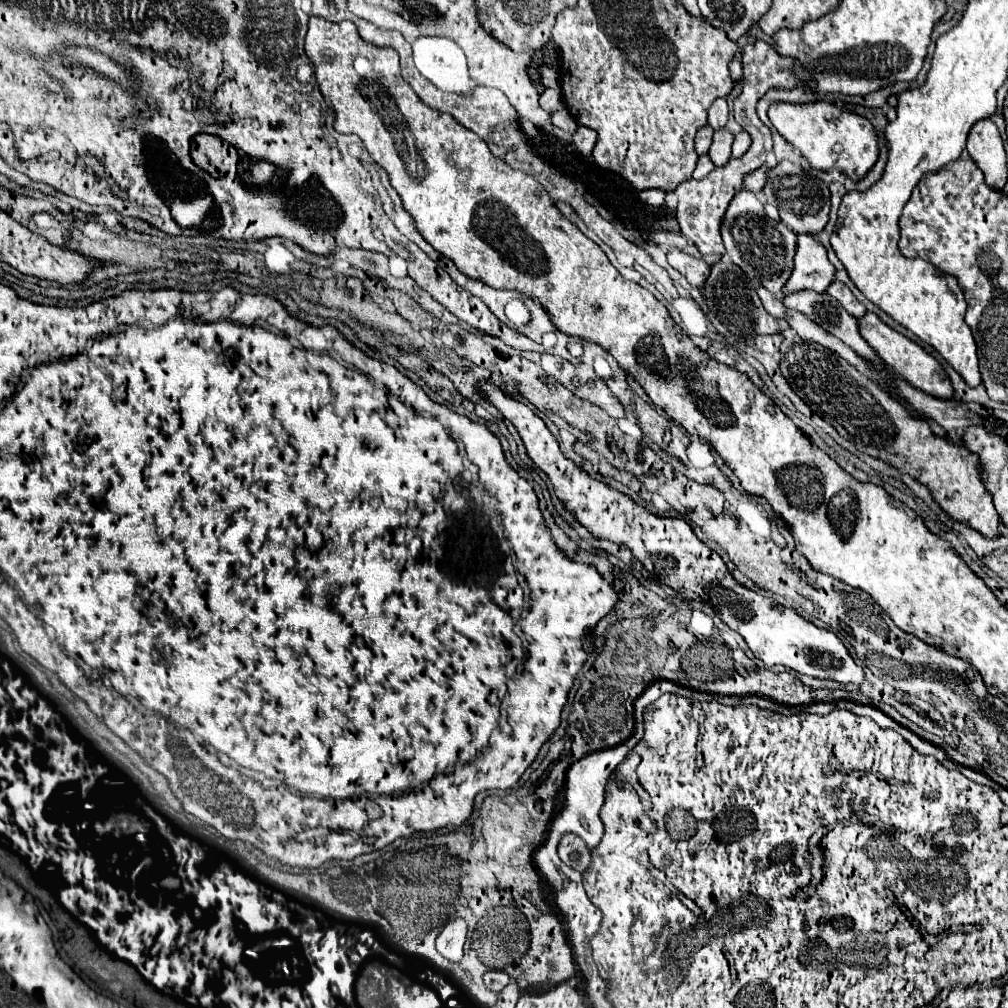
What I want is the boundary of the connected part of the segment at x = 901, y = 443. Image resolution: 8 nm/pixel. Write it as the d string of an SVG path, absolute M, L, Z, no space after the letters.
M796 334L790 336L790 338L784 338L784 342L782 342L780 370L782 370L782 376L786 378L786 382L792 386L792 390L812 408L812 412L816 412L820 418L824 418L828 424L832 424L842 438L854 442L860 452L864 452L864 454L868 454L872 458L878 458L878 460L898 468L900 472L910 474L916 482L924 484L930 490L934 502L952 520L962 522L962 524L978 530L986 538L996 538L1000 534L998 528L1000 528L1002 520L994 512L990 492L986 490L986 486L982 482L982 466L978 466L976 456L966 446L956 446L956 444L950 444L944 438L936 436L924 420L912 418L900 402L890 398L890 394L886 394L870 378L860 374L844 358L840 358L838 354L826 350L824 346L818 346L814 342L802 340Z

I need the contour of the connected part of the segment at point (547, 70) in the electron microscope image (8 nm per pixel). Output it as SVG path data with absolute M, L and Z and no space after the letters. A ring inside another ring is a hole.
M540 64L540 66L538 66L538 72L540 72L542 84L544 84L546 88L558 88L558 70L554 70L554 68L546 66L546 64Z

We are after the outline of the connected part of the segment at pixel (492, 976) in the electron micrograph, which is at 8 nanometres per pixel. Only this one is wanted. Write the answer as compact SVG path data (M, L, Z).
M488 970L484 974L484 982L492 992L500 992L508 984L508 980L510 980L510 976L502 970Z

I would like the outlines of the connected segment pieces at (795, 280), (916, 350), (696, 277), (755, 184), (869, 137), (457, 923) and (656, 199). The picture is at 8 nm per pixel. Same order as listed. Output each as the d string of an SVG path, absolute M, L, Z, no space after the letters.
M798 234L798 250L794 256L794 270L782 288L782 294L792 294L800 290L826 292L834 280L836 268L826 256L826 248L810 234Z
M866 314L864 318L860 318L860 334L864 336L864 340L874 348L874 352L884 360L884 364L896 372L902 380L906 380L908 384L916 386L918 390L942 398L942 400L950 400L954 398L954 388L950 384L950 378L946 376L944 368L938 364L938 360L934 356L930 356L920 344L912 342L910 338L902 336L900 332L892 330L888 324L884 324L876 314Z
M672 250L668 252L668 262L670 266L674 266L684 278L688 278L688 282L694 288L702 288L708 274L710 274L710 266L704 260L698 260L694 256L688 256L680 250Z
M762 166L760 170L754 170L754 172L750 172L750 174L746 176L744 188L746 188L746 190L752 190L754 194L758 194L758 192L762 192L762 188L764 188L764 184L766 184L766 178L768 178L766 166Z
M778 102L772 104L768 110L768 118L778 130L778 134L796 146L802 156L810 162L814 170L838 170L846 174L850 180L858 182L864 178L874 162L878 160L878 144L876 144L876 132L874 126L844 108L838 108L830 102L812 102L812 104L786 104Z
M454 918L442 926L436 936L436 950L444 954L448 960L458 962L462 958L462 946L466 940L466 922L462 918Z
M650 188L650 190L642 190L640 192L640 200L646 202L646 204L652 204L652 206L662 206L664 204L664 196L666 196L666 192L662 192L658 188Z

